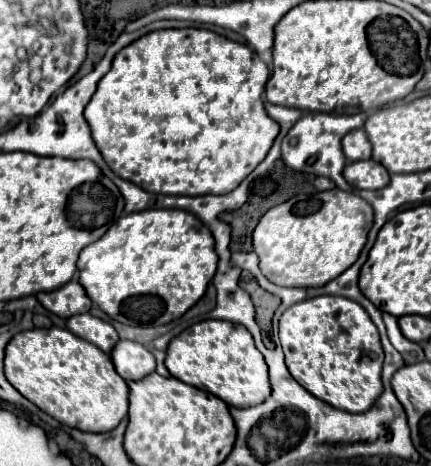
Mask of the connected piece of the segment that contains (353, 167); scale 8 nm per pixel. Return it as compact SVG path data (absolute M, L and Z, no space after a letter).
M360 160L346 164L344 178L350 186L358 190L380 190L390 182L388 170L374 160Z

